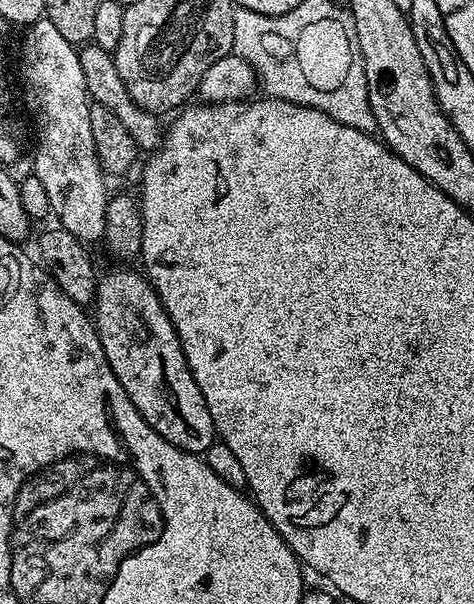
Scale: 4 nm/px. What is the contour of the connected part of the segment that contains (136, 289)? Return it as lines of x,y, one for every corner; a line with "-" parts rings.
134,267
118,268
122,269
110,269
106,274
103,276
101,274
97,278
98,289
94,292
92,302
93,309
95,308
94,313
92,309
94,330
98,332
100,347
104,347
108,367
112,367
116,379
120,379
120,387
124,387
128,399
132,399
136,411
140,411
140,415
144,415
144,419
148,423
148,427
152,427
152,431
164,435
164,439
168,439
168,443
172,443
184,451
199,455
205,454
206,448
213,445
216,440
212,415
208,411
208,403
204,403
204,395
188,367
172,319
168,315
168,311
164,311
158,298
158,292
150,286
149,281
137,268
135,268
136,270

